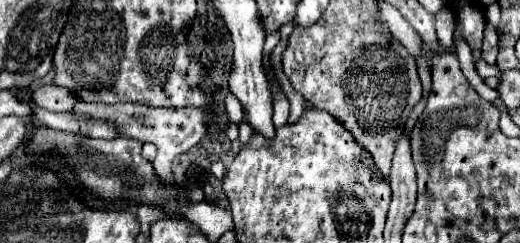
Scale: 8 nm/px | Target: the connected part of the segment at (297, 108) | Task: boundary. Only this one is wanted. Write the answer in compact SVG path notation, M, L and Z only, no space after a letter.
M282 38L280 40L280 42L276 45L275 50L273 50L271 54L271 61L274 65L276 78L278 78L278 81L280 82L280 88L290 104L290 115L288 118L288 123L293 124L296 123L302 115L306 101L302 95L294 90L282 70L281 53L279 52L279 48L286 48L287 44L288 38Z

